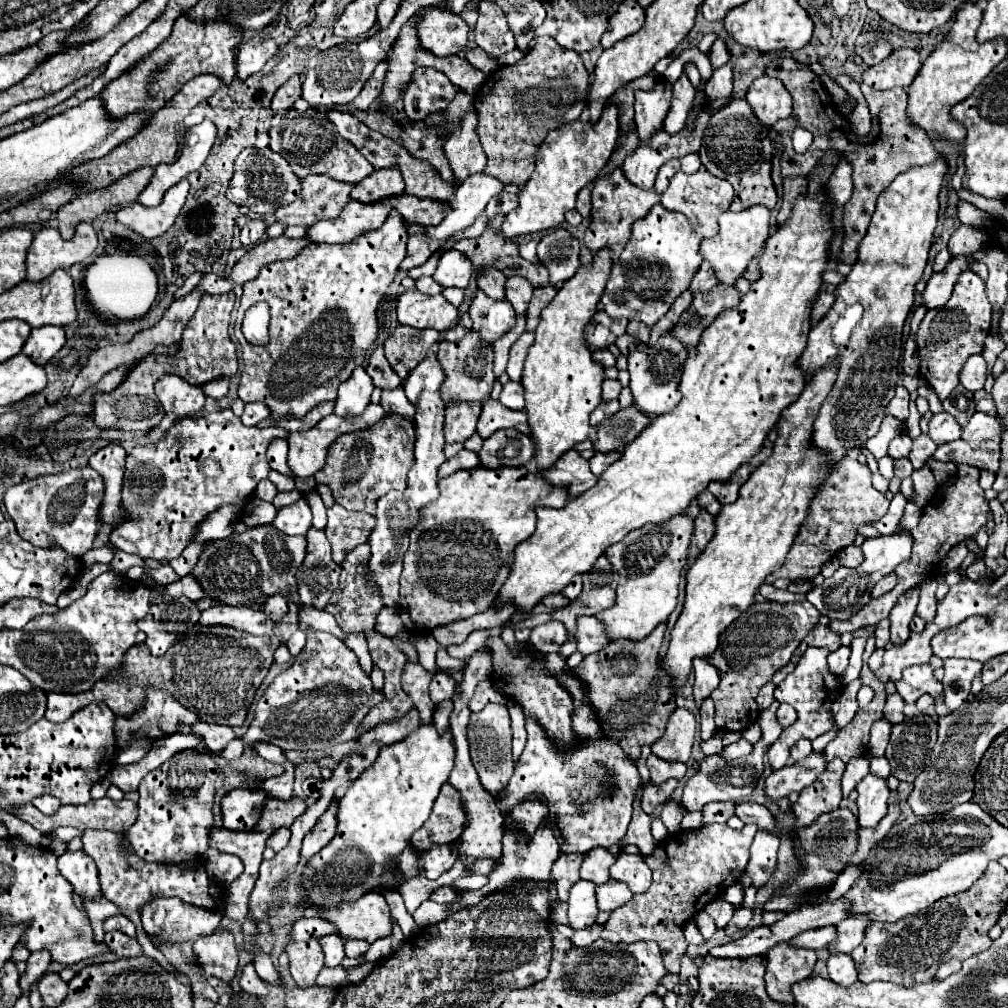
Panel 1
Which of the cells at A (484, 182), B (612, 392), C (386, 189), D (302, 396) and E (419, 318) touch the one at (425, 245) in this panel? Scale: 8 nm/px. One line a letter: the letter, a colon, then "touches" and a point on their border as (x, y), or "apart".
A: touches (432, 238)
B: apart
C: apart
D: touches (405, 254)
E: apart

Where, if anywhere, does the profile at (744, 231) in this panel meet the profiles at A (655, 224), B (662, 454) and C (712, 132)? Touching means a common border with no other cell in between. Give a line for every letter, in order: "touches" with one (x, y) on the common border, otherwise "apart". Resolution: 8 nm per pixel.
A: touches (699, 251)
B: touches (763, 246)
C: touches (749, 207)

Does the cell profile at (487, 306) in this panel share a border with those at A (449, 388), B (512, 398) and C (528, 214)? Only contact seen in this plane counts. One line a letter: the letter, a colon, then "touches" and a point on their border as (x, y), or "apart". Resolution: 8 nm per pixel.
A: touches (480, 338)
B: apart
C: apart

